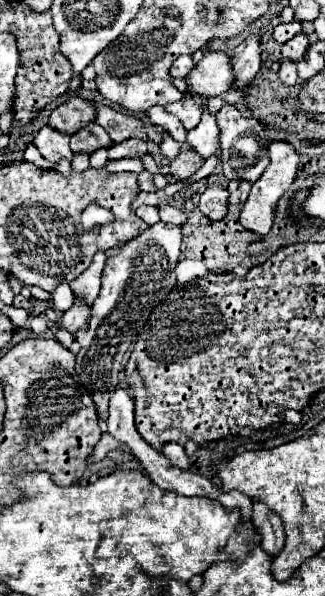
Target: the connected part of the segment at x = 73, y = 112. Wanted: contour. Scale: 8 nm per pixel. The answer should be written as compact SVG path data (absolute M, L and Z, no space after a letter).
M69 96L49 114L49 126L63 134L73 134L93 120L95 120L95 108L79 96Z

